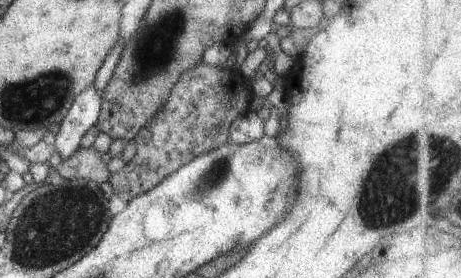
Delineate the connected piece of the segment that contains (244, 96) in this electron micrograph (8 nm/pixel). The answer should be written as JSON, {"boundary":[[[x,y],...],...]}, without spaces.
{"boundary":[[[201,60],[190,67],[174,85],[165,105],[159,108],[147,125],[137,132],[134,137],[137,147],[136,155],[122,169],[110,174],[108,181],[115,191],[114,196],[129,203],[134,197],[151,189],[163,181],[164,177],[189,163],[198,155],[206,154],[229,142],[230,125],[233,120],[251,109],[254,95],[248,81],[249,79],[239,69],[233,69],[233,67],[225,69],[221,64],[211,66]]]}

